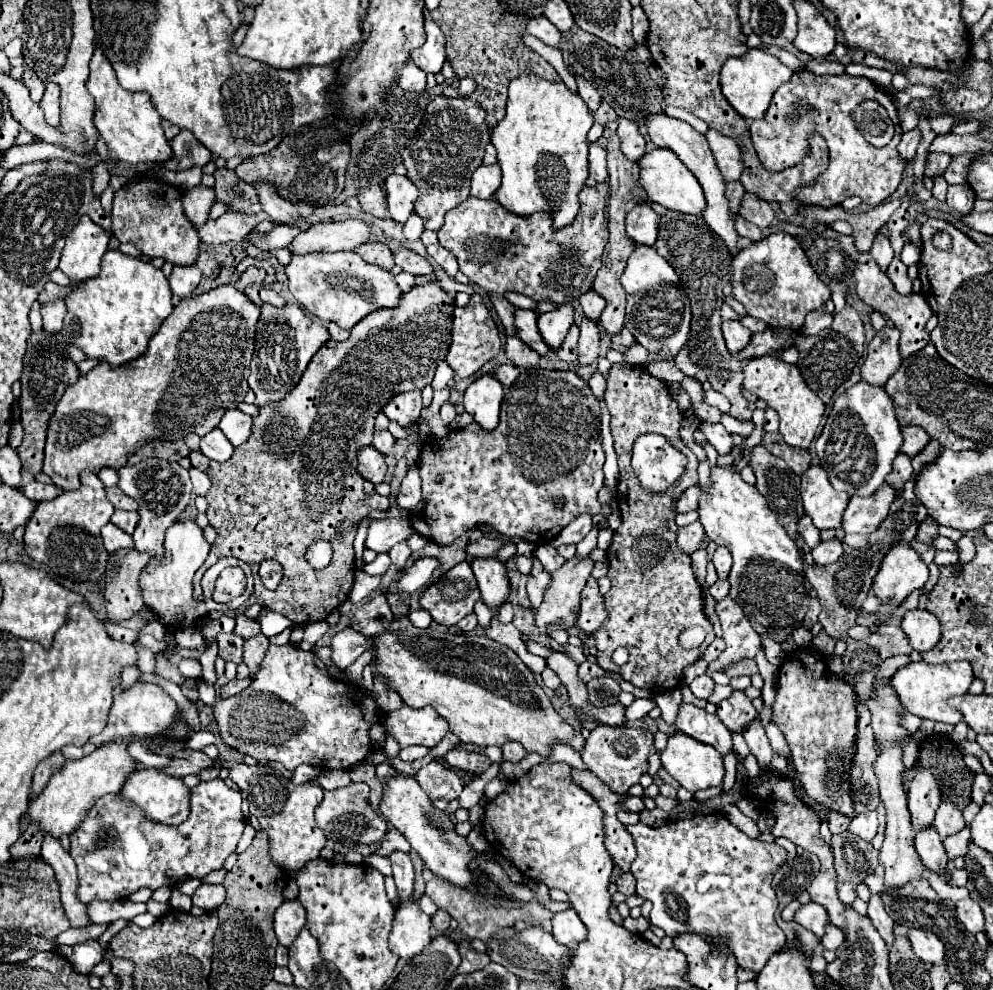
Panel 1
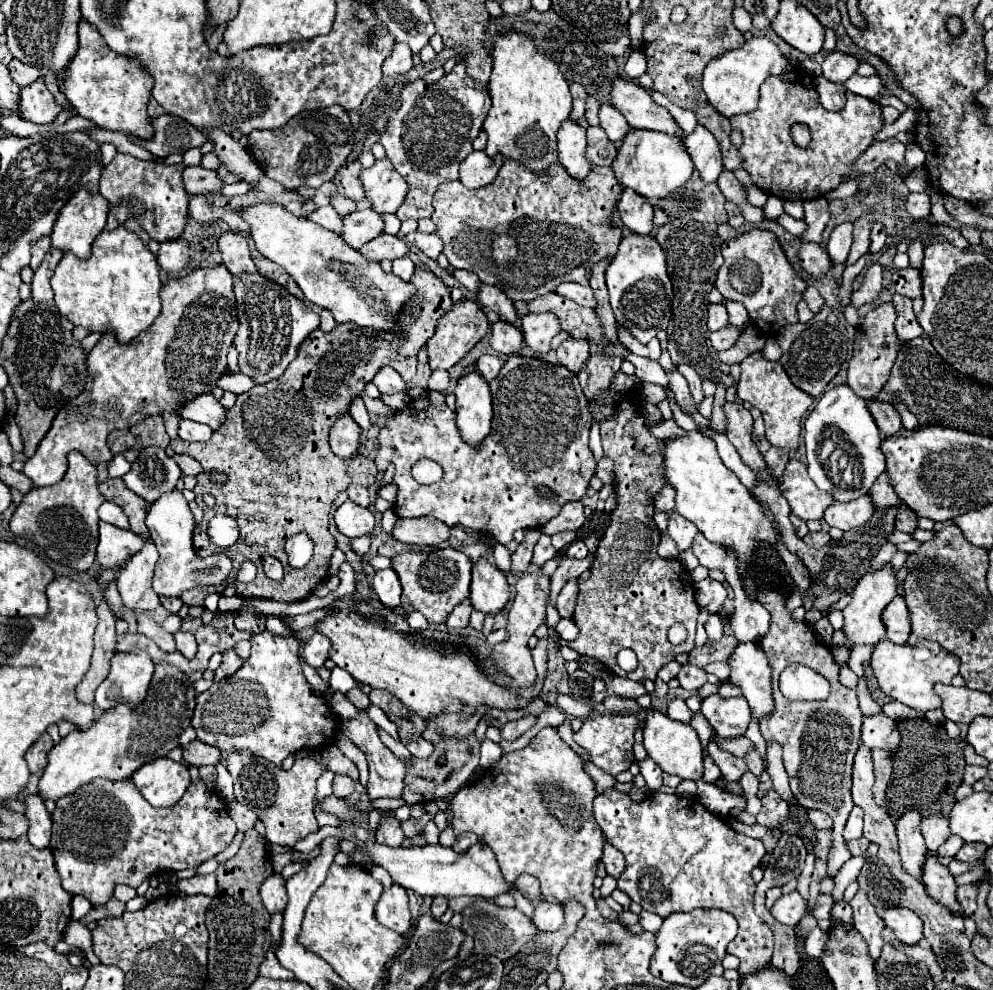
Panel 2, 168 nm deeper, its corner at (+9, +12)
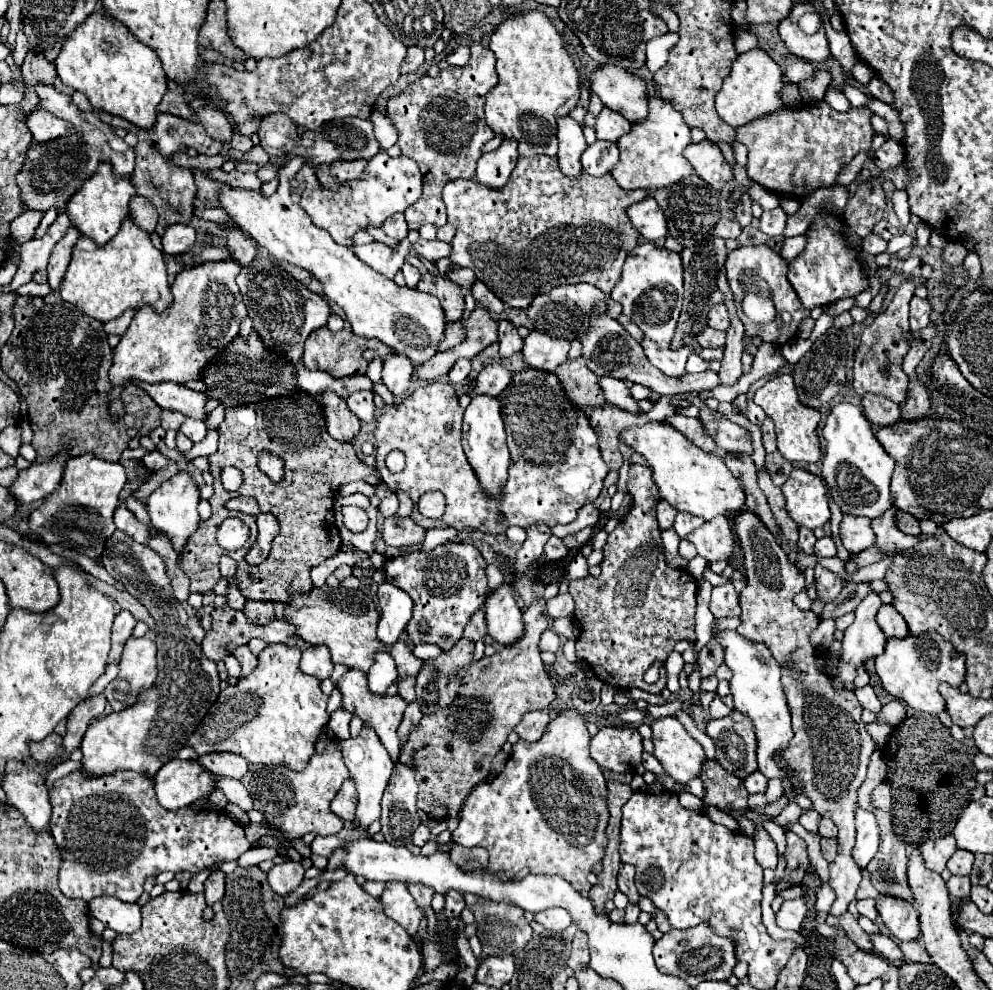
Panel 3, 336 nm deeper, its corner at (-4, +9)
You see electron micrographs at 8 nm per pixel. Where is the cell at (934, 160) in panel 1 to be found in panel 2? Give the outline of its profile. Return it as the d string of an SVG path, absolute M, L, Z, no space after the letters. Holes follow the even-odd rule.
M907 143L907 153L905 153L905 161L909 165L909 169L915 169L915 167L921 167L923 165L923 159L925 159L925 151L917 145L917 143Z

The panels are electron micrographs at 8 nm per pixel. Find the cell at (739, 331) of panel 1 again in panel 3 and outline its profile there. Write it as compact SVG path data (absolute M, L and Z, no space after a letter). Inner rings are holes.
M714 304L708 310L708 326L716 328L716 330L724 330L724 332L728 330L730 320L728 320L728 310L724 304Z

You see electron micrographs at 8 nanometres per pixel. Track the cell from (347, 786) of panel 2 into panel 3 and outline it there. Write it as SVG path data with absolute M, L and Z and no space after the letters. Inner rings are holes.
M334 736L324 752L316 752L302 772L294 772L284 766L260 766L252 772L248 790L254 800L254 810L262 812L268 822L280 826L280 830L290 838L302 838L308 832L322 836L338 834L344 826L342 820L330 810L330 802L340 790L342 782L350 778L342 754L338 750L338 738Z

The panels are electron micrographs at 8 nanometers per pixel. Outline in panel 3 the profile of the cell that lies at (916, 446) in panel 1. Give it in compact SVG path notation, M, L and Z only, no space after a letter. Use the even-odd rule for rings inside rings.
M864 394L862 398L862 410L866 414L866 418L870 418L870 422L876 426L890 426L896 424L900 420L900 408L898 404L876 396L876 394Z

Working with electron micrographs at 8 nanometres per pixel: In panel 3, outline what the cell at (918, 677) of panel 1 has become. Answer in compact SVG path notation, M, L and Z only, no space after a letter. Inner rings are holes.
M926 632L922 636L910 634L906 638L888 638L884 654L876 658L876 674L880 676L884 690L896 700L902 700L914 710L940 714L946 708L946 702L938 694L938 686L942 682L948 682L950 686L958 688L964 682L966 656L958 652L938 632Z

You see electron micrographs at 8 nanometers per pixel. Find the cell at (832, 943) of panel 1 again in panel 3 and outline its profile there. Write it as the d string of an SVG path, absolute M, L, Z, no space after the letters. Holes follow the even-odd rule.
M822 884L816 890L816 910L818 912L828 912L832 902L834 902L834 890L828 884Z

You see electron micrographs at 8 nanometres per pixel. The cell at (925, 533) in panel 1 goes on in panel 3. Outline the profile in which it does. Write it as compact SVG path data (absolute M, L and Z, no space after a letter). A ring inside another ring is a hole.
M896 510L896 526L898 526L898 530L902 530L904 534L910 534L910 536L920 536L918 520L916 520L912 514L908 514L908 512Z

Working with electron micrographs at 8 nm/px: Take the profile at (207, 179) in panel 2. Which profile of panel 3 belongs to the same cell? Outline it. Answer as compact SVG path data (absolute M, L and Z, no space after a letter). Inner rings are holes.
M220 168L210 170L210 176L226 186L232 188L246 188L246 190L260 190L262 182L258 178L258 174L254 172L240 172L240 170L232 170L232 172L222 172Z

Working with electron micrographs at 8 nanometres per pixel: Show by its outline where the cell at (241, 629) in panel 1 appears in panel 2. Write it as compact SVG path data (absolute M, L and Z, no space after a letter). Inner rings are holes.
M239 595L233 597L223 597L219 599L219 611L237 611L243 605L243 599Z

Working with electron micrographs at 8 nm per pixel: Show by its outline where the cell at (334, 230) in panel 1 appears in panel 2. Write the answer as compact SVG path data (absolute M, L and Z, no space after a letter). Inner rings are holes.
M357 209L343 217L341 239L353 249L359 249L361 245L375 239L381 233L383 233L383 221L379 213L375 213L373 209Z

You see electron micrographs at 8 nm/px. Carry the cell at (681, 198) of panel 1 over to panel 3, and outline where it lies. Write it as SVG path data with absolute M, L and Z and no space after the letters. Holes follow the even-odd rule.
M648 96L648 116L642 122L632 124L632 130L618 138L620 160L610 170L620 188L648 188L658 190L676 184L678 180L690 176L694 170L690 162L682 156L684 148L690 144L690 128L682 120L680 112L674 110L660 96Z

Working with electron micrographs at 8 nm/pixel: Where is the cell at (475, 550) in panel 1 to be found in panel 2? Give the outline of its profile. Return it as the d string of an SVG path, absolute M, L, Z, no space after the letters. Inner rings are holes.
M415 517L415 519L397 519L393 537L401 543L417 543L437 547L449 541L449 527L433 517Z

